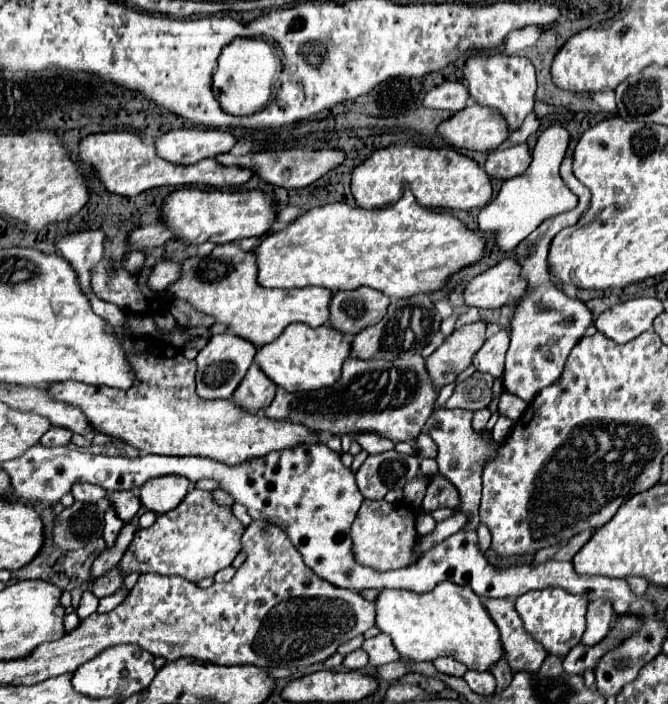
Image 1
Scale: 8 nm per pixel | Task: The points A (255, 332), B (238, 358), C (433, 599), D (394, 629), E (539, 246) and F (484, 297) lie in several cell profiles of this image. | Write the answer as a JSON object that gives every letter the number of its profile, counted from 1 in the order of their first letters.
{"A":1,"B":2,"C":3,"D":3,"E":4,"F":5}

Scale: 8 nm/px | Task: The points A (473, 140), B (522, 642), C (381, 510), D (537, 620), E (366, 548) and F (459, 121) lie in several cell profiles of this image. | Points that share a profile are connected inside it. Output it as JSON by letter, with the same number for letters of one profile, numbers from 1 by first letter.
{"A":1,"B":2,"C":3,"D":4,"E":3,"F":1}

